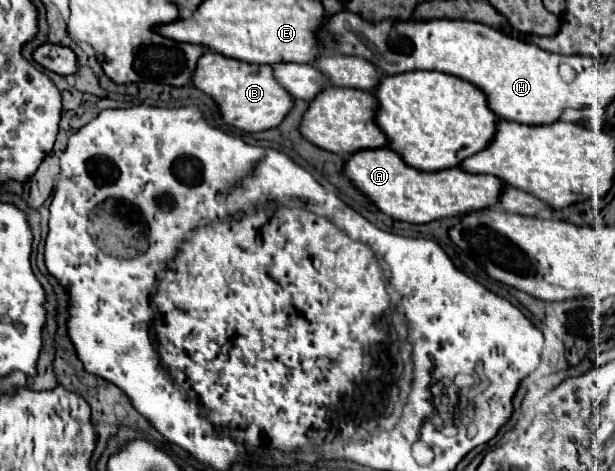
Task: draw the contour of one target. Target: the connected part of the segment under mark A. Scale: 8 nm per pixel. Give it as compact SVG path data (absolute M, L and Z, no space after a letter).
M389 147L357 151L345 163L345 175L361 189L383 213L407 223L429 223L443 217L461 217L499 203L505 181L495 175L471 175L463 169L445 169L437 173L419 171L407 165L399 153Z

